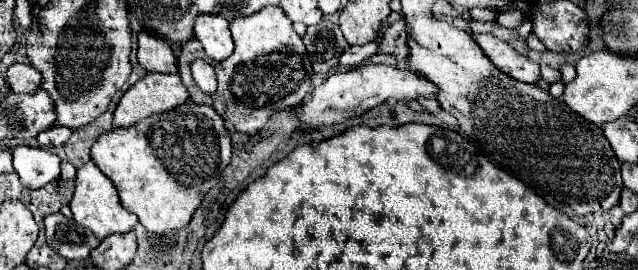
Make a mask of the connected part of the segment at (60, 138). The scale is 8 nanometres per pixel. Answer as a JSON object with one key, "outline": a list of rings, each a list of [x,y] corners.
{"outline":[[[53,125],[49,129],[45,129],[37,141],[43,145],[43,147],[61,147],[69,141],[69,137],[73,135],[73,129],[71,127],[61,127],[61,125]]]}

